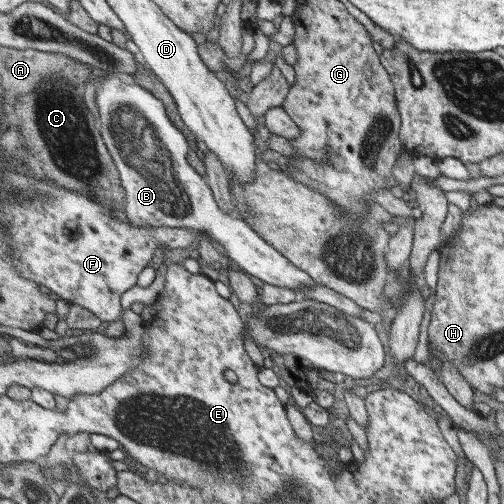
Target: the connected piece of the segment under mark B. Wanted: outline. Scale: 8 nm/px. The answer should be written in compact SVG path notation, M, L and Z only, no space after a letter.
M104 74L95 90L95 106L100 138L125 192L126 219L137 227L153 225L193 229L202 234L211 232L226 258L265 284L291 290L316 284L308 273L277 252L246 221L231 218L215 204L215 197L211 196L203 178L187 164L185 154L189 148L183 134L173 128L157 98L139 86L123 84L115 74Z

